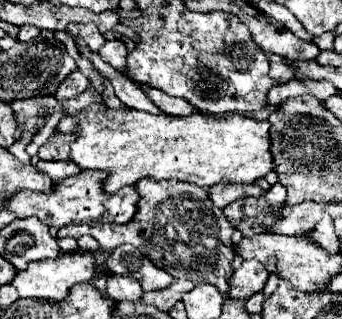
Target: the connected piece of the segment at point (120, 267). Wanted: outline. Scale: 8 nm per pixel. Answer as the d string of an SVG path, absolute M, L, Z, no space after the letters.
M129 244L117 246L109 254L107 268L115 274L133 276L147 292L149 290L163 290L173 280L171 274L167 274L165 270L151 264L151 260L147 260L135 246L129 246Z

